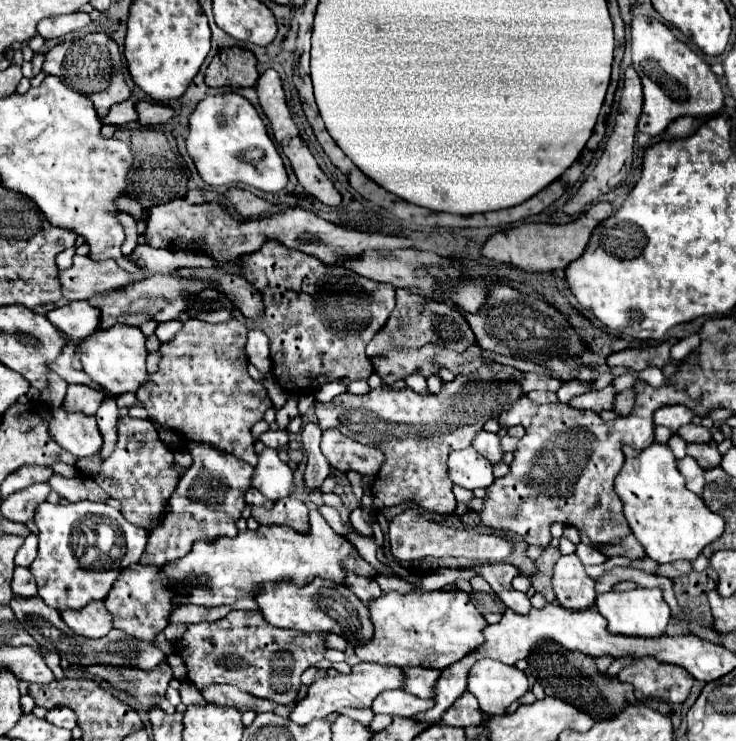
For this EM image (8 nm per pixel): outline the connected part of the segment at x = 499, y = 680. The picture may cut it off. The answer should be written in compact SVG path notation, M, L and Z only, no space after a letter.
M482 659L468 673L468 691L478 699L482 713L506 715L506 709L528 691L528 679L512 665Z

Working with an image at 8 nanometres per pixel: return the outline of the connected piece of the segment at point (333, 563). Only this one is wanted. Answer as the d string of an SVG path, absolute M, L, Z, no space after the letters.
M312 509L308 533L296 533L282 525L260 525L256 531L240 531L236 537L198 539L192 551L162 567L164 577L174 589L174 605L232 605L236 599L252 597L256 587L264 581L294 581L308 583L316 575L334 583L344 583L342 567L362 575L376 577L376 569L356 551L356 547L332 531L318 509Z

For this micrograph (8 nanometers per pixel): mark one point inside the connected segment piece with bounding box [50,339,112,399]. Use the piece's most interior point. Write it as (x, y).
(62, 366)

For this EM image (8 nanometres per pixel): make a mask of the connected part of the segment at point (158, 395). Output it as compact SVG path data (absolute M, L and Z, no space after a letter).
M188 319L172 341L160 345L162 361L158 371L150 375L150 383L156 387L140 387L136 397L158 425L166 425L194 443L208 443L256 465L258 455L252 447L250 429L262 421L272 401L266 387L246 371L248 357L244 345L246 327L240 327L240 321L212 325Z

